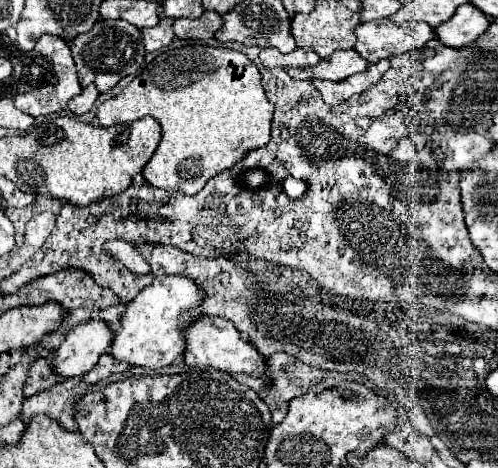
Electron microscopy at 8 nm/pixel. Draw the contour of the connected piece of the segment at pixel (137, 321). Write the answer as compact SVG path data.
M180 275L154 277L150 285L146 285L128 305L120 317L120 331L114 333L112 345L108 349L120 361L128 361L130 365L160 369L172 365L172 361L184 353L184 329L192 323L188 309L198 309L202 303L202 291L194 281Z

